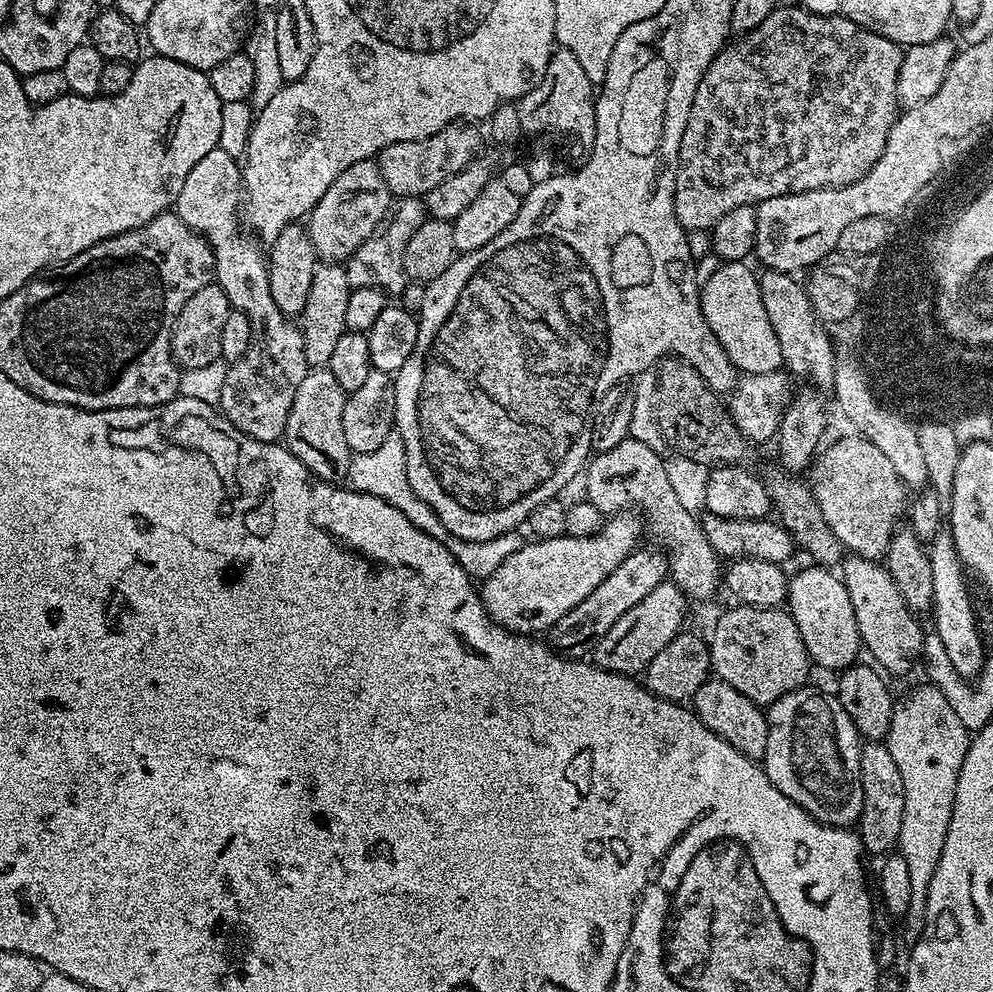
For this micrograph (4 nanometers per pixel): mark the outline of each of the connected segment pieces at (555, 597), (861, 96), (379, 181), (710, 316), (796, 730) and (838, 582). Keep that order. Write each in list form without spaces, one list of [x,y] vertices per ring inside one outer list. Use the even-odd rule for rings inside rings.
[[[617,514],[605,523],[604,527],[595,536],[570,536],[563,535],[549,540],[536,540],[525,543],[519,548],[494,574],[483,581],[479,589],[480,598],[484,602],[484,608],[490,619],[495,624],[501,624],[507,632],[518,632],[521,636],[532,636],[533,634],[544,634],[551,630],[558,622],[558,618],[566,618],[582,598],[588,597],[593,590],[602,586],[606,574],[619,566],[625,558],[637,547],[640,532],[642,536],[642,524],[632,514]]]
[[[799,6],[773,7],[770,18],[766,18],[762,26],[725,44],[714,62],[710,62],[706,74],[702,74],[702,82],[698,82],[694,106],[690,106],[690,118],[686,122],[686,130],[680,143],[680,165],[674,190],[674,210],[680,225],[686,230],[711,230],[720,221],[722,214],[730,214],[730,210],[738,210],[738,206],[755,206],[770,198],[802,194],[819,188],[840,188],[843,184],[852,184],[865,176],[874,166],[874,162],[882,158],[888,135],[902,108],[898,98],[898,76],[902,70],[903,57],[904,48],[901,45],[882,34],[871,32],[869,28],[863,28],[861,24],[856,24],[845,16],[823,16]]]
[[[375,159],[354,162],[354,166],[342,170],[342,174],[330,182],[330,190],[318,198],[306,217],[310,242],[314,242],[317,257],[324,262],[347,262],[354,250],[374,234],[378,222],[388,215],[393,203],[392,192],[386,186],[386,178],[382,178],[382,170]]]
[[[744,262],[721,263],[714,274],[703,281],[700,289],[700,306],[704,321],[708,323],[708,329],[718,338],[722,350],[726,350],[726,354],[732,359],[732,365],[741,373],[757,376],[767,372],[781,371],[784,360],[778,336],[774,332],[774,327],[771,326],[770,317],[766,314],[766,307],[763,305],[757,273],[752,273],[747,268],[748,266]]]
[[[805,686],[794,689],[790,694],[778,698],[773,704],[767,705],[766,715],[768,718],[768,729],[766,730],[766,754],[762,761],[764,773],[768,776],[768,781],[775,788],[780,790],[786,798],[790,798],[803,812],[808,812],[819,824],[829,824],[832,828],[852,828],[859,821],[862,810],[862,782],[860,781],[860,749],[862,747],[862,737],[856,731],[854,722],[846,714],[846,710],[841,706],[839,699],[835,695],[823,696],[820,692],[815,692],[812,686]]]
[[[807,566],[801,570],[797,576],[793,575],[788,581],[788,598],[786,601],[787,611],[790,613],[792,621],[798,626],[798,634],[808,651],[809,661],[820,668],[836,668],[843,670],[851,668],[857,663],[859,652],[862,652],[860,642],[860,631],[858,622],[854,618],[854,606],[850,602],[850,594],[846,590],[843,579],[836,576],[835,571],[824,566]]]

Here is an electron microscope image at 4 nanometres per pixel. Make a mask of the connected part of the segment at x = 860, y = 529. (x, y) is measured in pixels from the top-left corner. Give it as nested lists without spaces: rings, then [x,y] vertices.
[[[851,435],[845,440],[834,441],[828,449],[825,447],[813,459],[806,472],[806,483],[812,490],[812,497],[816,499],[822,510],[822,518],[826,518],[826,526],[834,530],[834,534],[840,539],[845,549],[853,556],[879,561],[888,551],[890,538],[898,531],[898,525],[901,523],[900,516],[902,520],[905,515],[906,488],[901,483],[899,475],[894,472],[893,463],[890,462],[890,458],[886,458],[886,454],[882,454],[876,446],[861,435]]]

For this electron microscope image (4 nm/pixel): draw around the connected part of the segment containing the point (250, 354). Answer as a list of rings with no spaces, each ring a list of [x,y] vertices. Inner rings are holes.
[[[217,147],[210,150],[210,154],[206,154],[200,161],[194,162],[186,183],[182,185],[182,191],[178,194],[174,211],[178,218],[182,218],[182,222],[186,222],[186,226],[190,226],[190,230],[198,233],[212,247],[216,263],[215,283],[219,284],[222,290],[226,290],[226,298],[233,309],[246,314],[246,318],[250,318],[252,341],[244,357],[229,367],[226,382],[222,386],[219,411],[224,413],[225,418],[235,428],[242,430],[242,434],[267,444],[274,444],[284,435],[286,418],[290,418],[290,406],[294,406],[294,394],[298,394],[298,386],[302,386],[302,378],[306,378],[310,369],[306,362],[304,336],[300,332],[299,323],[286,314],[282,314],[282,310],[278,310],[274,297],[270,294],[268,262],[261,245],[251,237],[245,239],[240,236],[243,194],[244,177],[241,165],[236,158]]]

